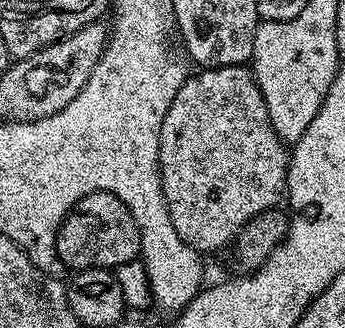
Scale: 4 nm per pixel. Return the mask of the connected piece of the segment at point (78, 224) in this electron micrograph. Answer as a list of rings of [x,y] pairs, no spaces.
[[[89,193],[67,213],[58,229],[56,251],[63,266],[70,271],[84,269],[117,270],[139,260],[140,231],[128,207],[115,193]]]

